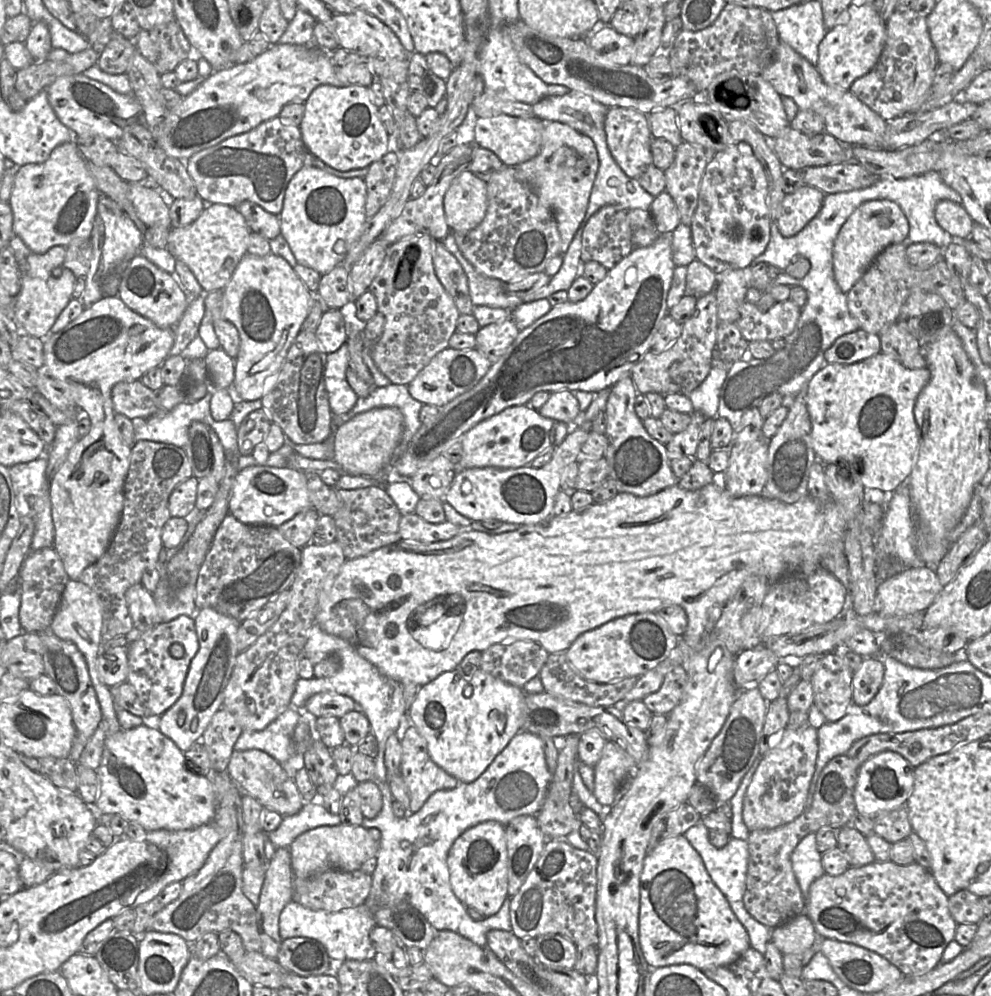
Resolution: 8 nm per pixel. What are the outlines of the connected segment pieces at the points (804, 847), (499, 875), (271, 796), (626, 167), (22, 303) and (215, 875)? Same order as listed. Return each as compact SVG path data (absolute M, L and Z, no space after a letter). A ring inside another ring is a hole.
M816 833L806 835L791 854L792 868L805 898L805 909L810 885L825 873L821 857L822 853L817 849Z
M497 821L482 822L469 828L453 843L447 857L451 888L467 907L474 908L485 917L496 914L508 896L507 845L505 826Z
M258 749L244 751L234 750L230 758L227 771L236 785L242 790L242 796L243 793L247 793L257 799L265 808L275 810L282 816L297 814L305 804L294 779L288 775L278 761L265 751Z
M609 108L604 127L607 145L616 163L628 177L639 179L639 177L653 165L651 152L651 141L653 137L648 115L632 108Z
M17 235L11 238L8 247L15 256L21 282L20 292L14 297L14 319L24 333L46 338L52 325L73 297L76 276L64 266L66 247L54 246L44 254L35 254Z
M241 802L230 832L211 850L205 864L182 881L179 897L155 914L151 930L177 934L189 944L194 944L208 932L232 930L241 937L246 952L261 952L256 906L242 891L243 838L244 819Z

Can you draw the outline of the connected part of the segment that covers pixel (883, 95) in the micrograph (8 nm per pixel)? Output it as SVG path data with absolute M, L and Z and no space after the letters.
M913 9L904 12L895 10L886 21L886 43L878 63L870 72L856 79L850 87L850 91L881 118L889 121L903 114L919 111L921 105L930 95L938 64L937 53L930 39L926 17Z

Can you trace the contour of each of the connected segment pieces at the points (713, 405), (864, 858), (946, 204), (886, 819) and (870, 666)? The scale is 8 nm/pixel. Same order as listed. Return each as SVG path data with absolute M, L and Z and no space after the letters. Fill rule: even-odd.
M712 359L712 368L704 381L689 394L694 412L703 414L706 418L719 418L719 395L729 366L721 360Z
M851 824L837 830L837 846L848 858L850 866L860 867L876 861L866 837Z
M941 200L935 207L935 219L951 238L971 237L974 221L965 208L951 200Z
M905 806L871 819L874 819L874 833L890 844L906 839L912 832Z
M881 657L863 658L858 670L853 672L853 703L864 706L874 698L883 682L884 670Z

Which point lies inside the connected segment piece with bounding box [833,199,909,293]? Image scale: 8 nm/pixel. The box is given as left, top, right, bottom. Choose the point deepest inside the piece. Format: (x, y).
(876, 224)

